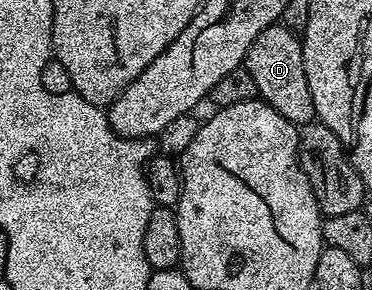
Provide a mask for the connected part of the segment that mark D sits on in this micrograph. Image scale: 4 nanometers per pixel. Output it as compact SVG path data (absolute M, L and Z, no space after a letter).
M276 22L261 30L257 38L253 38L253 46L249 46L245 67L253 74L253 82L257 82L258 99L263 100L281 118L290 124L302 126L316 119L313 106L313 94L309 94L309 82L305 78L305 58L303 57L303 42L282 22Z

